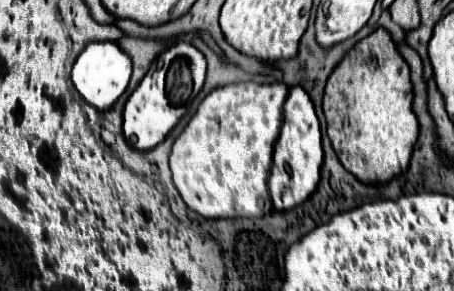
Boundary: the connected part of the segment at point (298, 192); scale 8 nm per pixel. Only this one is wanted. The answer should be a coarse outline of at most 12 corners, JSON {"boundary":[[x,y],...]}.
{"boundary":[[303,87],[289,89],[273,151],[277,211],[319,183],[321,129]]}

